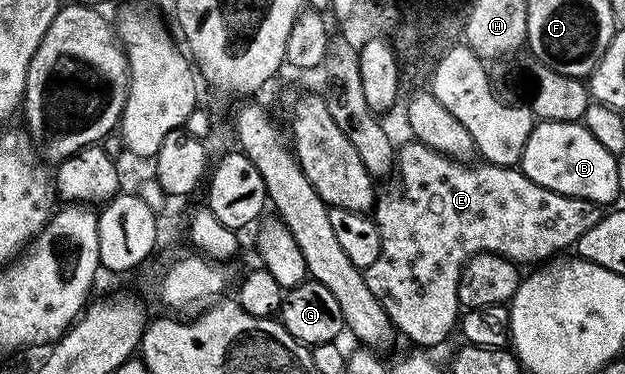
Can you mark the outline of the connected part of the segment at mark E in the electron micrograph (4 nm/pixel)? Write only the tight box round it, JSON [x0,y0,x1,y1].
[363,142,602,350]

